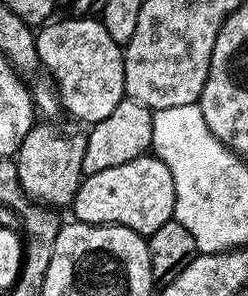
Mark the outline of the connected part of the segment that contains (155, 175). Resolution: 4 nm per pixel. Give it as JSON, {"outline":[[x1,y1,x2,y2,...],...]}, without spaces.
{"outline":[[150,153,143,154,137,160,129,160,129,164,121,164,117,168,105,168,105,172,88,174,83,183,77,188,73,203,74,217,81,222,88,222,94,226,124,226,138,234,149,236,161,228,161,224,172,221,175,216,175,189,173,176,169,168,160,158]]}

